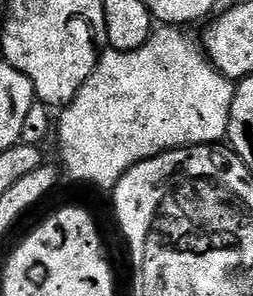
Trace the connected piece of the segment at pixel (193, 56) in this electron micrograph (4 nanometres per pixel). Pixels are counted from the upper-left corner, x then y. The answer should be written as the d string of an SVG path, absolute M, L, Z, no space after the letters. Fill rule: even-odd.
M161 25L153 29L152 34L142 44L142 48L133 50L114 50L105 49L100 55L98 64L94 72L82 84L82 88L74 96L74 100L68 103L59 111L60 114L60 158L64 161L64 170L76 182L89 182L92 186L101 186L105 192L119 187L122 176L128 173L130 168L134 168L139 162L145 162L151 158L158 158L168 150L187 150L191 146L215 146L223 143L228 136L228 125L230 124L230 104L234 100L236 91L233 79L227 78L225 74L220 74L214 68L214 64L208 60L207 54L204 53L201 43L196 42L190 35L184 34L183 29Z

